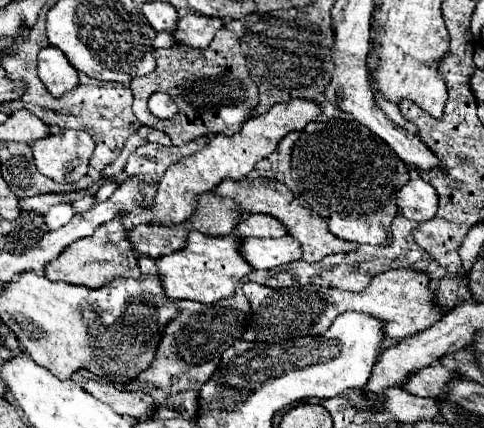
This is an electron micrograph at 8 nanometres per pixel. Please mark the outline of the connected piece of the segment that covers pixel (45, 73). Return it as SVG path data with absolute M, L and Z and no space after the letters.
M46 47L38 53L38 75L54 97L62 97L78 85L78 71L56 47Z

